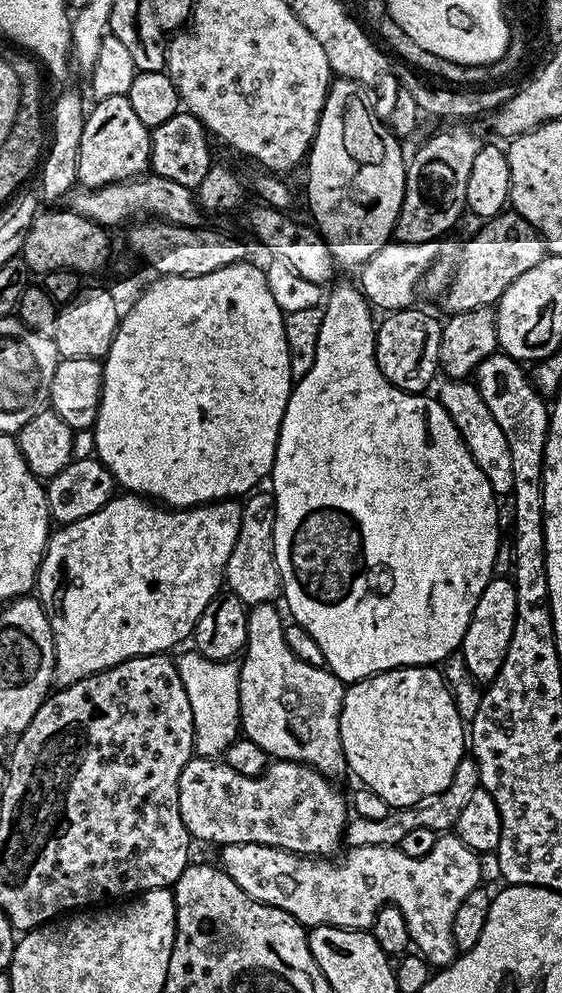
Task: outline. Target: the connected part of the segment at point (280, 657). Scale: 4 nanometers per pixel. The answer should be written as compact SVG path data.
M275 603L257 604L248 610L248 641L244 644L240 665L240 727L247 739L277 760L297 760L308 764L323 776L337 778L348 772L346 754L340 737L340 711L344 705L345 683L327 667L310 666L294 658L294 650L286 646L285 617L280 617Z

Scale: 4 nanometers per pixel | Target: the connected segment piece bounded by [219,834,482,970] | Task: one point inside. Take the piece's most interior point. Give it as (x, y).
(348, 893)

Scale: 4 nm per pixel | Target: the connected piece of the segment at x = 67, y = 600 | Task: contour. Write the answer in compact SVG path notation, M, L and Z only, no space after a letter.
M116 494L106 502L106 506L102 506L102 510L94 510L94 514L86 514L86 518L78 518L78 522L70 522L57 527L49 535L48 549L45 550L40 563L35 586L38 599L44 605L44 612L52 627L52 635L56 638L55 683L60 688L65 688L96 672L105 672L108 668L118 666L130 658L167 653L172 650L168 648L182 643L187 636L189 639L196 631L196 623L202 610L206 610L206 606L210 606L210 602L216 597L217 592L221 591L222 585L225 583L224 571L228 565L230 550L234 550L234 542L238 538L238 530L241 526L242 507L232 498L213 500L210 504L199 504L196 508L171 509L143 496Z

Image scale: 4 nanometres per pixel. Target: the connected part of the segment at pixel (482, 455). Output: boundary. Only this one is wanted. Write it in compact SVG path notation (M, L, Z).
M445 379L443 383L438 393L441 406L446 410L446 414L450 414L454 426L458 426L458 434L462 442L466 442L466 450L470 450L482 474L486 474L486 482L490 482L492 491L497 497L507 497L514 486L514 469L512 469L510 459L510 446L506 443L506 434L502 434L502 426L494 422L494 414L490 414L475 383L467 379Z

